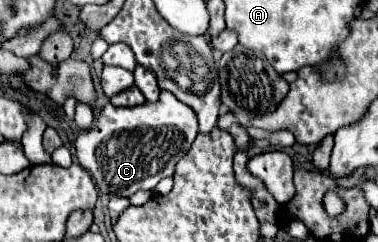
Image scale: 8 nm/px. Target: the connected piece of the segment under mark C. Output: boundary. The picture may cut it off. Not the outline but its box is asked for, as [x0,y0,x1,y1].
[75,91,197,197]

